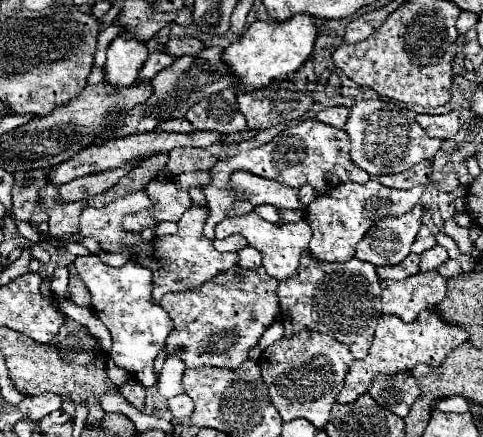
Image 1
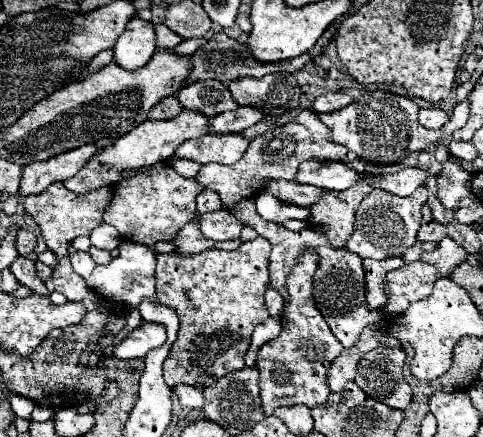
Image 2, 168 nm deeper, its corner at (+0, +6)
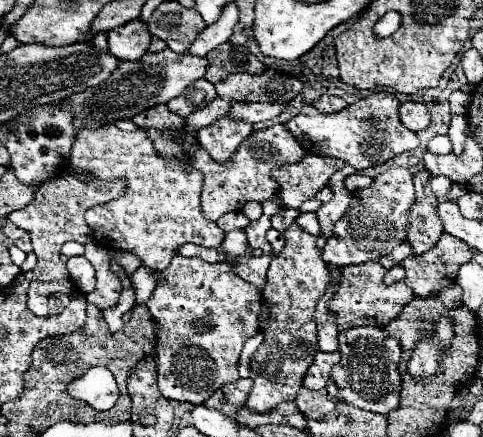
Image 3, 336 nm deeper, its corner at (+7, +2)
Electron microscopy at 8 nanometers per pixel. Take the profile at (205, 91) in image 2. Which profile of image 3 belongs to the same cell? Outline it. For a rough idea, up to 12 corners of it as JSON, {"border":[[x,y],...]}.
{"border":[[206,78],[190,84],[166,106],[188,118],[196,108],[214,100],[214,86]]}

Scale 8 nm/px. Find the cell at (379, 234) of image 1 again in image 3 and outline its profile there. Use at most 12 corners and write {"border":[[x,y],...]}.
{"border":[[388,168],[352,192],[322,248],[338,268],[404,242],[414,184]]}

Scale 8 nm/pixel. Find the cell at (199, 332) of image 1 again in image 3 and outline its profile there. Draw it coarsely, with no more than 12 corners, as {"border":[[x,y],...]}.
{"border":[[172,258],[146,302],[158,390],[204,404],[238,380],[260,292]]}

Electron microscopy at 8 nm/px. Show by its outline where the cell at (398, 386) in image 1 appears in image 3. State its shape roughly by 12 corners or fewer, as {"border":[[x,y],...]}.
{"border":[[374,326],[338,336],[340,400],[398,408],[400,340]]}

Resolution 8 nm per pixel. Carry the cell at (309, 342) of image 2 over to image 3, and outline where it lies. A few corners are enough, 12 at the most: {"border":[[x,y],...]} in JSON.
{"border":[[296,224],[272,260],[252,356],[252,412],[294,400],[330,286]]}

